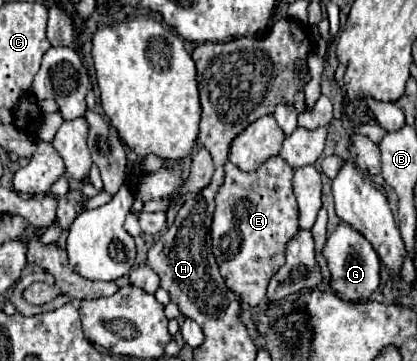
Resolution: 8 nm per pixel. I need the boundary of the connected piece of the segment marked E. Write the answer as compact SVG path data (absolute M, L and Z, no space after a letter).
M277 155L271 157L267 163L263 163L255 173L245 173L237 169L233 163L225 165L225 183L221 185L215 203L215 217L211 227L211 247L213 255L217 259L221 277L225 279L225 285L249 307L257 307L265 301L265 291L269 279L283 267L285 263L285 245L287 241L299 231L297 225L297 201L293 195L293 169Z

